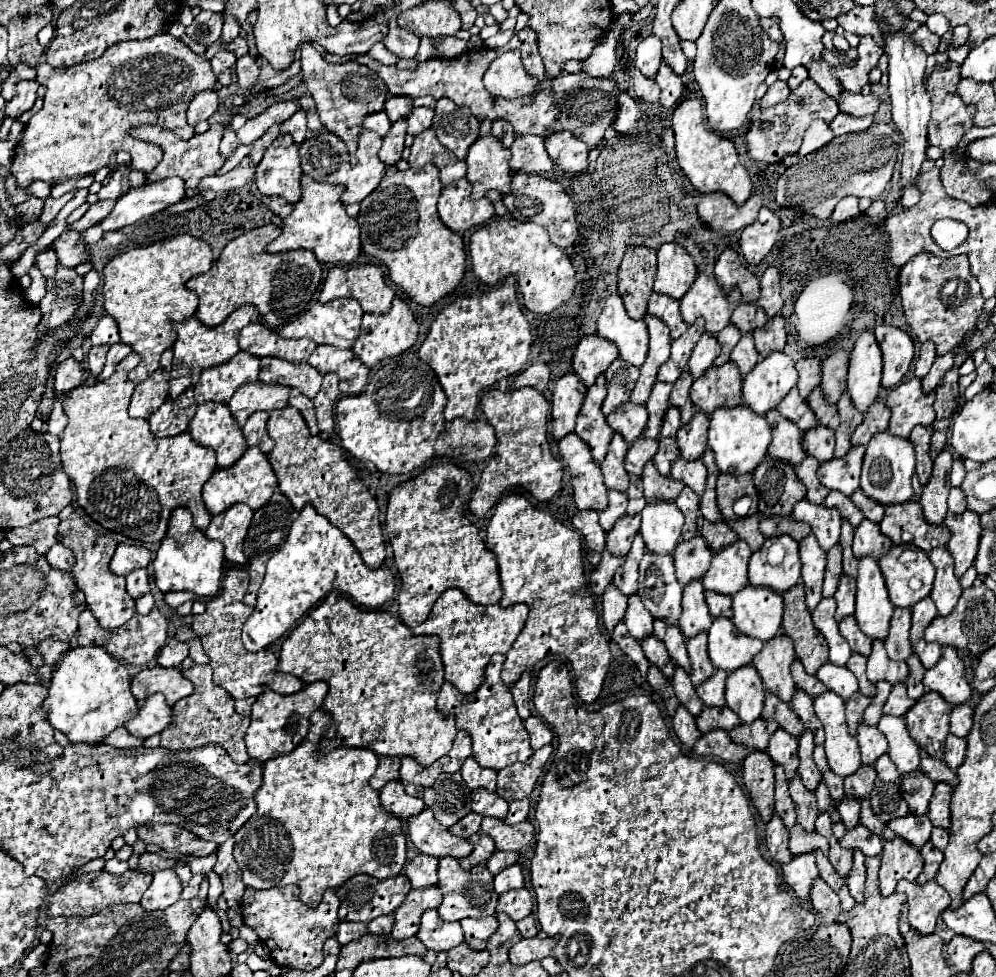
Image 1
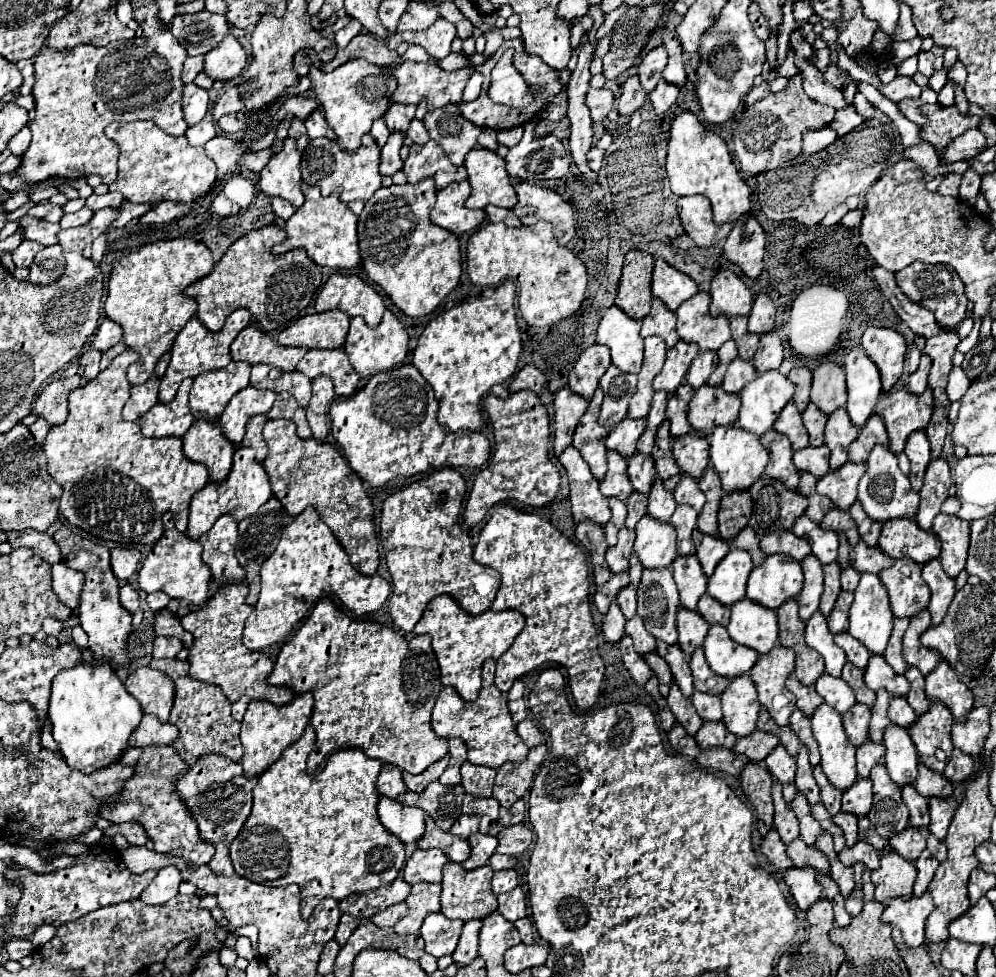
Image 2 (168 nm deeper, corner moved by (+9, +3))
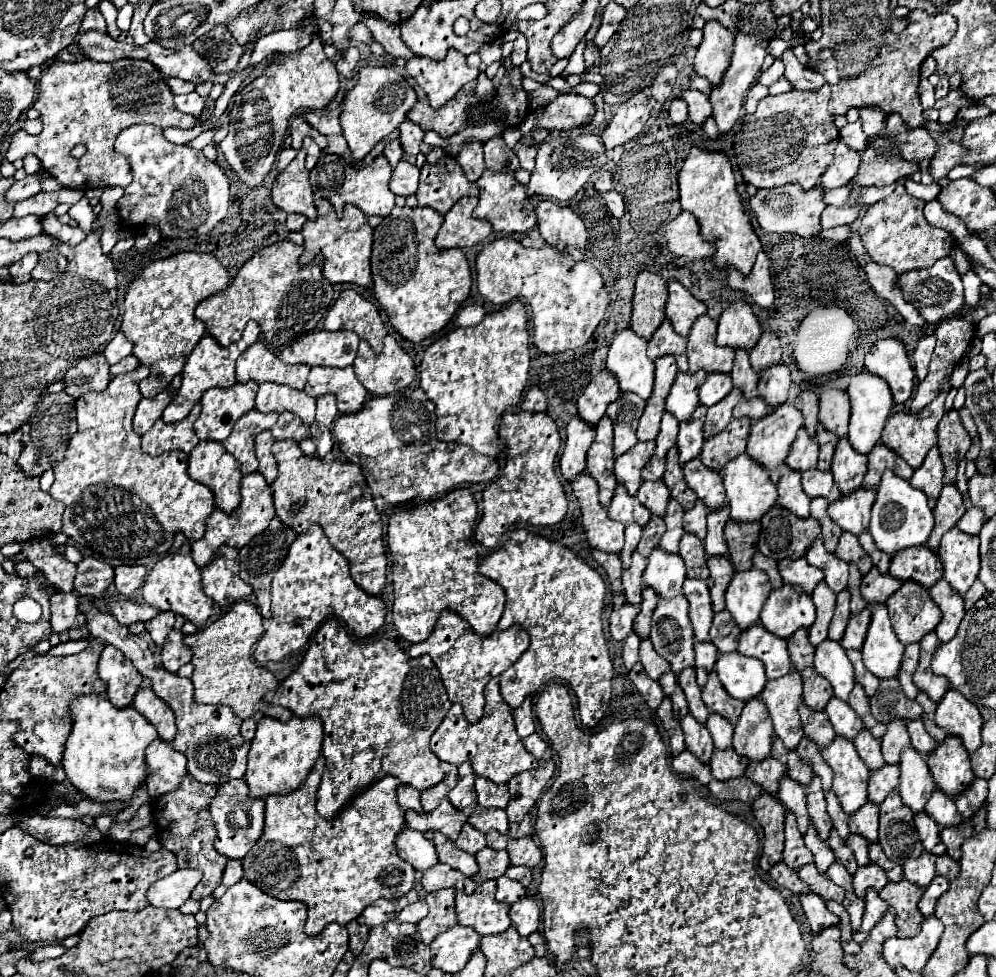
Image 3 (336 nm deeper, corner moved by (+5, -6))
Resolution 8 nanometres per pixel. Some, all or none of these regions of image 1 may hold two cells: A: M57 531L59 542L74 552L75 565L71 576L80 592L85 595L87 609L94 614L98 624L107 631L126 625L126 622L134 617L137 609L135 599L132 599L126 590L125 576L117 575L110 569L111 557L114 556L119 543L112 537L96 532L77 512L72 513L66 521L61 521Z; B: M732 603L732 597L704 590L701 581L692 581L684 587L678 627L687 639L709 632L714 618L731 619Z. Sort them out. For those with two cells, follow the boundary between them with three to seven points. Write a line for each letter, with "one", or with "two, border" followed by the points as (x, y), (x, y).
A: one
B: two, border (705, 590), (704, 600), (709, 614), (713, 618)

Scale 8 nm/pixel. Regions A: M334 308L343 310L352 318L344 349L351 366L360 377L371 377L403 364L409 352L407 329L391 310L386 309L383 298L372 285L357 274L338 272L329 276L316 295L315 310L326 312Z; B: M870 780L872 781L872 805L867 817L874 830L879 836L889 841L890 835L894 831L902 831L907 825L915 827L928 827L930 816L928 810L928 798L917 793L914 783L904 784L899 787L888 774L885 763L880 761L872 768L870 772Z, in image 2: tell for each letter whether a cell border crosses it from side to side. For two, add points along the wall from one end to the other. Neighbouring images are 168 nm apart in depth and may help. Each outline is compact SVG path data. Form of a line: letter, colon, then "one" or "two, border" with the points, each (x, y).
A: two, border (385, 308), (380, 321), (373, 327), (370, 327), (358, 315), (352, 319)
B: two, border (900, 787), (900, 798), (908, 810), (909, 824)

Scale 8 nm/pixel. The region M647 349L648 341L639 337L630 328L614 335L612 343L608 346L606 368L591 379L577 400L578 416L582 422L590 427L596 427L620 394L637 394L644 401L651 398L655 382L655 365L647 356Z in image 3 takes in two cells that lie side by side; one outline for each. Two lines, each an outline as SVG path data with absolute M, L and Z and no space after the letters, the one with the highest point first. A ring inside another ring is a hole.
M630 328L614 335L608 346L606 368L617 378L620 394L637 394L644 401L651 398L655 365L647 356L647 349L648 341Z
M607 368L591 379L577 400L578 416L590 427L596 427L606 416L611 403L620 397L617 378Z

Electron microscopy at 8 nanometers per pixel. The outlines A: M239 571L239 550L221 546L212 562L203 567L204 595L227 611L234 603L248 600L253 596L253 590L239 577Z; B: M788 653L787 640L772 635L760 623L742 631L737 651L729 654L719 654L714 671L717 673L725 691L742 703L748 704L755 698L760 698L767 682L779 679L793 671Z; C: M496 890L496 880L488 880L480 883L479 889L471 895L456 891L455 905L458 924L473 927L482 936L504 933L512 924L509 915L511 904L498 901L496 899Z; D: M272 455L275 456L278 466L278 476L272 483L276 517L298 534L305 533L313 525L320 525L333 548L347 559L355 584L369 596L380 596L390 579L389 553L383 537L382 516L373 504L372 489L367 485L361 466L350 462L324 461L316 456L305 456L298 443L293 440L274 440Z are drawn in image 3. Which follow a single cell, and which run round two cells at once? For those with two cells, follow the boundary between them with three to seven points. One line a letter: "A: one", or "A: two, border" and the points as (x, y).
A: one
B: two, border (736, 651), (747, 657), (757, 658), (764, 668), (765, 678), (768, 681)
C: one
D: one

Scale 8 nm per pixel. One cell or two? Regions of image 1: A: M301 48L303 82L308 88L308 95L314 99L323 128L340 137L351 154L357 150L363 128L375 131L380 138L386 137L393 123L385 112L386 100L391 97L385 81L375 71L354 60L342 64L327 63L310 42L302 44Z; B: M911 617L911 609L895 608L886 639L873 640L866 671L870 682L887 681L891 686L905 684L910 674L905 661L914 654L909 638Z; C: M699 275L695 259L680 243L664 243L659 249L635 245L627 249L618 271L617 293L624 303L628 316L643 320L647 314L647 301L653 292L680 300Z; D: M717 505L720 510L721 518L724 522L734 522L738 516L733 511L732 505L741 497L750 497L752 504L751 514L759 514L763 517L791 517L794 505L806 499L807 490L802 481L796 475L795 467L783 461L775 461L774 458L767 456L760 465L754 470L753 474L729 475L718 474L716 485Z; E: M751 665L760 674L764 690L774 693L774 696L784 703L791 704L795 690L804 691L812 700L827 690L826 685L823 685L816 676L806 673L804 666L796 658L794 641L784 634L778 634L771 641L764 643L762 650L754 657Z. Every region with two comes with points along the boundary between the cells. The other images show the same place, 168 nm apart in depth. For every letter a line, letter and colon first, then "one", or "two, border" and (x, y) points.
A: two, border (384, 110), (368, 114), (362, 121), (363, 127)
B: two, border (883, 641), (887, 655), (892, 660), (904, 662)
C: two, border (657, 250), (656, 271), (653, 291)
D: two, border (753, 474), (752, 480), (758, 497), (757, 513)
E: two, border (796, 658), (791, 663), (790, 673), (794, 686), (797, 689)

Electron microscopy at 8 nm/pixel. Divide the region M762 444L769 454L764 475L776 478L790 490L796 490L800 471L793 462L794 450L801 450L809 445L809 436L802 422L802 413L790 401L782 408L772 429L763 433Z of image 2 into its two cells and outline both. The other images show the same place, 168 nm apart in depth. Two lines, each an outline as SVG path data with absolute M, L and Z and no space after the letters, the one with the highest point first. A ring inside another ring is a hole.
M793 401L782 408L772 429L789 438L793 450L801 450L809 445L809 436L802 422L802 413L797 410Z
M774 429L763 433L762 444L769 454L768 464L765 467L764 475L768 478L776 478L785 484L790 490L796 490L799 483L800 471L793 462L791 441L783 434Z

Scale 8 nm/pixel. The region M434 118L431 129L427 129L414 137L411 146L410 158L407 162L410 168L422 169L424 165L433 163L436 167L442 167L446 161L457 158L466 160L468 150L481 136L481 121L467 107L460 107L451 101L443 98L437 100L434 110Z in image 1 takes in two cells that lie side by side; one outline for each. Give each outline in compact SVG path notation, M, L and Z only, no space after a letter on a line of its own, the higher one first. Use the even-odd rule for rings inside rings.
M443 98L437 100L436 108L434 110L434 118L431 129L434 129L440 144L451 153L454 153L455 158L466 160L468 150L481 136L480 126L481 121L467 107L460 107L451 101L451 99Z
M427 129L414 137L411 146L410 158L407 162L410 168L422 169L424 165L433 163L436 167L442 167L446 161L455 158L450 149L444 147L438 141L434 129Z

